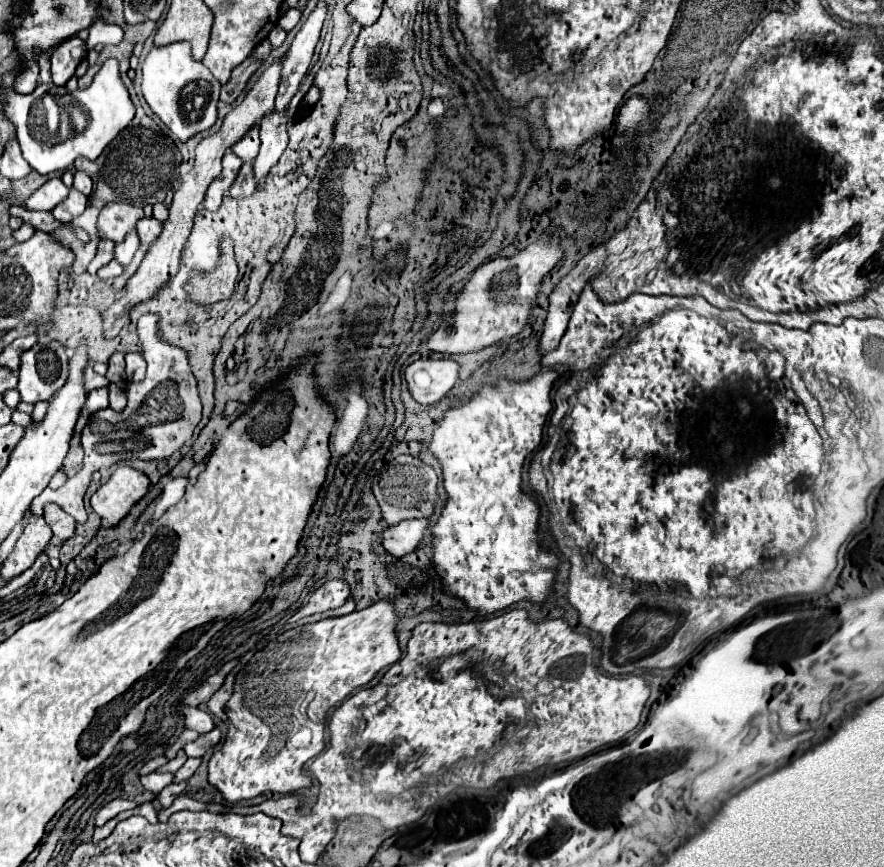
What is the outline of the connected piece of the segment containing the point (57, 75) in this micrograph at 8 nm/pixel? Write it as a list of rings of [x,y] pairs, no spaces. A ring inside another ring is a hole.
[[[68,38],[52,52],[52,82],[64,86],[76,72],[76,66],[86,58],[86,42],[80,38]]]

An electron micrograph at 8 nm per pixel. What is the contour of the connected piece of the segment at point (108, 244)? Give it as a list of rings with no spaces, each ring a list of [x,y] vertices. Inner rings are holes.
[[[102,240],[98,244],[98,252],[94,256],[94,260],[90,262],[90,274],[96,274],[102,266],[106,266],[110,260],[114,258],[114,242],[112,240]]]

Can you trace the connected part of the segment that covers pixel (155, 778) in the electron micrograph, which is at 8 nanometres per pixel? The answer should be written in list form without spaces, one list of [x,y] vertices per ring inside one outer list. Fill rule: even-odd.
[[[154,772],[154,774],[148,774],[148,776],[140,778],[142,786],[148,792],[154,792],[154,794],[158,794],[158,790],[162,790],[164,786],[168,786],[172,780],[174,780],[172,774],[162,774],[162,772]]]

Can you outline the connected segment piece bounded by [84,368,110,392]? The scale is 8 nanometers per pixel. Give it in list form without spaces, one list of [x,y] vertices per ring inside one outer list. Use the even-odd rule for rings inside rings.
[[[87,368],[85,370],[84,378],[86,378],[86,390],[88,392],[96,388],[106,387],[110,384],[106,376],[97,374],[93,368]]]

